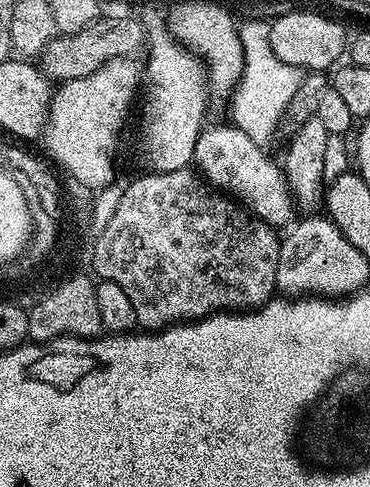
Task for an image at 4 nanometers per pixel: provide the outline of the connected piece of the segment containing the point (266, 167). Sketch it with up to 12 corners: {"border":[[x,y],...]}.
{"border":[[232,123],[203,128],[193,164],[264,223],[296,206],[283,166]]}

